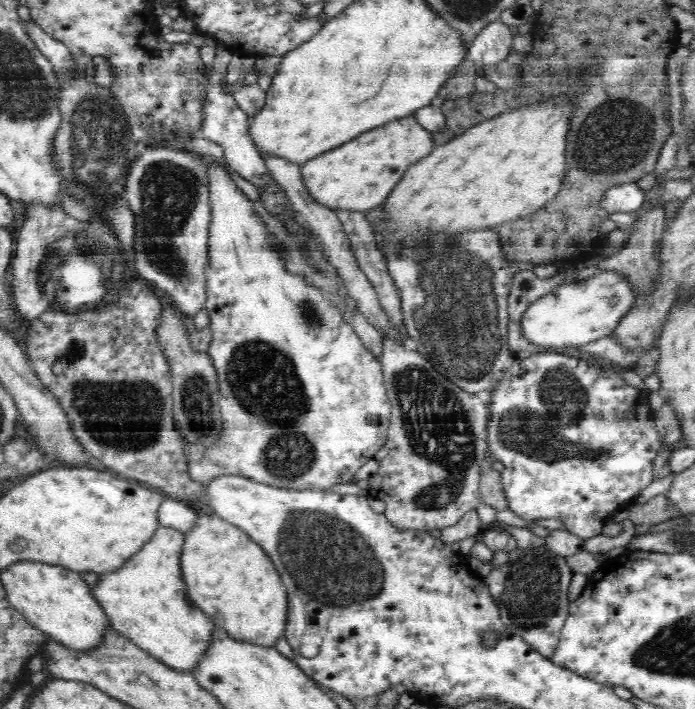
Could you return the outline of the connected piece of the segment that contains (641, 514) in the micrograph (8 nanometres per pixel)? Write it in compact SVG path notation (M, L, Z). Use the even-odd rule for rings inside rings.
M659 494L647 502L634 505L629 510L629 519L634 524L634 537L648 534L652 526L668 519L677 518L678 511L672 508L666 495Z

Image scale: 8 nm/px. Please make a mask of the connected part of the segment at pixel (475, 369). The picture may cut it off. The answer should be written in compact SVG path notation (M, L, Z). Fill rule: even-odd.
M498 229L476 230L458 236L444 232L432 238L420 236L412 248L404 246L404 242L396 244L396 240L380 238L378 246L388 260L386 271L390 272L400 293L404 326L412 346L460 389L475 395L492 389L502 370L510 368L515 359L507 343L506 326L509 322L508 296L518 268L510 266L506 260Z

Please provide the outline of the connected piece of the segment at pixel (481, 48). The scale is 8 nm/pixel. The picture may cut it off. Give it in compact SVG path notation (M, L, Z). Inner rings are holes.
M500 19L490 23L480 31L471 44L467 58L475 64L496 64L506 61L512 48L513 35Z

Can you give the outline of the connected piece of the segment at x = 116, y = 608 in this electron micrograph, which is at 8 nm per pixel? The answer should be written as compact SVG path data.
M158 527L152 538L135 552L120 568L114 572L103 572L96 584L93 596L110 620L110 626L133 644L142 648L148 655L167 664L170 668L192 672L197 662L209 648L209 642L215 625L188 599L185 583L182 579L180 555L185 533L170 527Z

